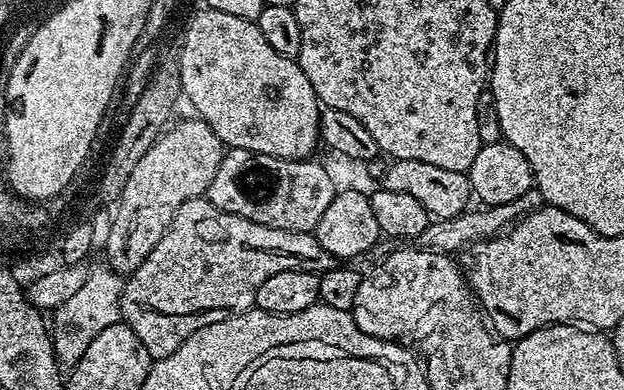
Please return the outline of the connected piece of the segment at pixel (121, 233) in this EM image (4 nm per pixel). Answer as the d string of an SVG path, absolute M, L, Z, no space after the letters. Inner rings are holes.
M176 119L170 127L160 132L144 156L133 166L119 199L113 204L115 213L107 228L105 264L114 272L135 272L137 266L149 258L153 246L161 242L179 207L207 195L209 182L213 182L213 174L217 174L217 166L221 166L225 146L204 120L190 119Z

